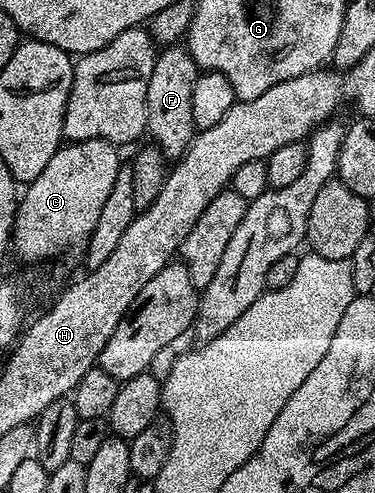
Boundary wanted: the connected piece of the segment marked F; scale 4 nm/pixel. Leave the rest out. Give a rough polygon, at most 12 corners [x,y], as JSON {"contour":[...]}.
{"contour":[[184,44],[163,47],[146,84],[146,134],[179,160],[198,133],[201,73]]}

